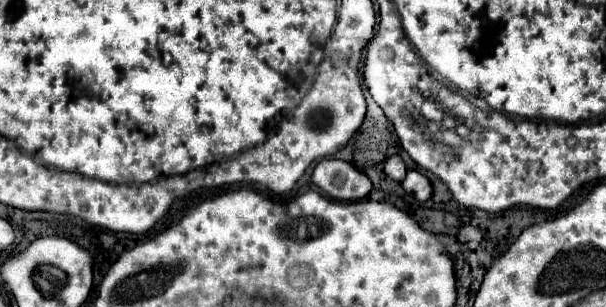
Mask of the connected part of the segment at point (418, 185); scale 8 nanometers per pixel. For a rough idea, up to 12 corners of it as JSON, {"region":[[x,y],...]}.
{"region":[[408,171],[402,187],[418,201],[432,197],[432,185],[420,171]]}

